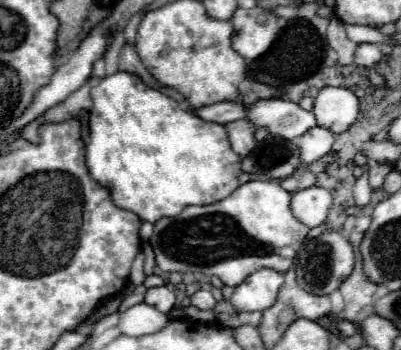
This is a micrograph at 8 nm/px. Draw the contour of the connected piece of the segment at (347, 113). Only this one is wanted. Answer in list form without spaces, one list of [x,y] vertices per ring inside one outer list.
[[[326,86],[318,92],[314,100],[314,116],[318,126],[324,126],[336,134],[348,130],[356,120],[358,112],[358,96],[348,88]]]

